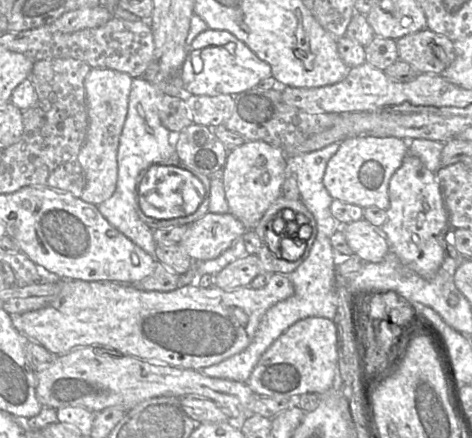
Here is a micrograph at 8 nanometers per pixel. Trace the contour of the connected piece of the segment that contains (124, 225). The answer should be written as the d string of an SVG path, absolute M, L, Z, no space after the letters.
M179 74L155 84L150 83L144 76L132 80L127 115L119 139L116 189L108 200L97 205L98 211L113 227L153 257L157 245L153 236L154 230L140 219L136 210L138 185L148 168L161 165L162 161L173 157L179 134L166 129L160 121L156 106L156 97L160 93L173 97L181 95L182 80Z

